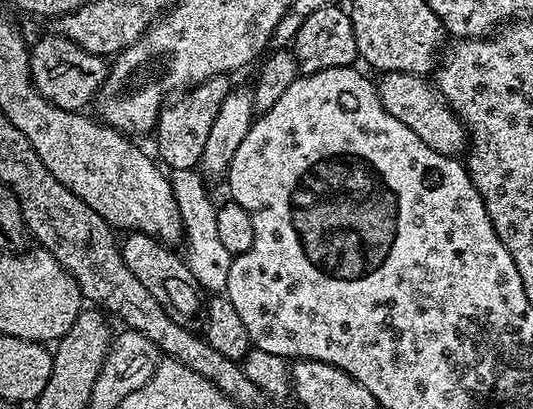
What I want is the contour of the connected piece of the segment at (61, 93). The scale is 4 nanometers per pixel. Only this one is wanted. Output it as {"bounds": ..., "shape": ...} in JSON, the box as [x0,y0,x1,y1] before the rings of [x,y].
{"bounds":[29,35,107,111],"shape":[[[54,35],[45,37],[37,46],[32,46],[29,75],[38,92],[54,105],[61,109],[81,111],[100,89],[102,92],[107,81],[107,61],[104,57],[96,57],[93,53],[83,51],[83,47],[79,47],[71,39]]]}

